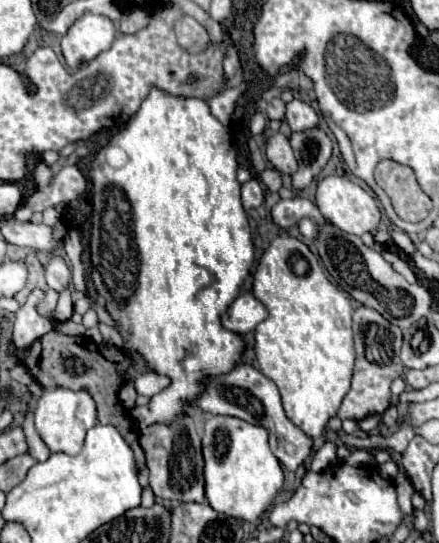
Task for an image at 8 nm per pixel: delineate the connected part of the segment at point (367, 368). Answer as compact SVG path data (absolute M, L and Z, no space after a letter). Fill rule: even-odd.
M359 307L353 313L353 333L355 333L355 369L353 369L353 385L345 395L341 409L337 411L339 419L365 419L367 415L383 413L391 405L391 383L403 375L403 365L399 359L401 353L401 329L385 323L385 317L375 309ZM387 325L387 327L385 327Z

